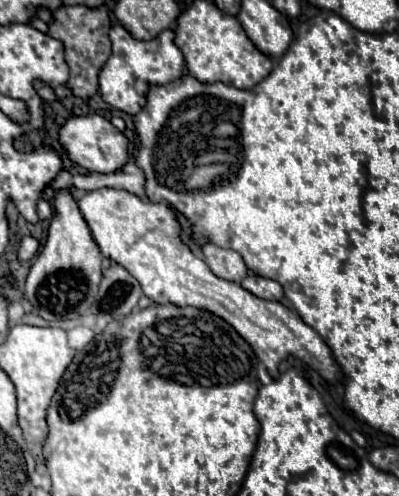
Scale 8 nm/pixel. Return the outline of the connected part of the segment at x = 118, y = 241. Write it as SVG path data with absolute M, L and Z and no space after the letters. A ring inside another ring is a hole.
M113 188L87 192L77 204L101 254L121 264L133 278L137 278L145 296L155 304L173 304L181 308L193 306L223 318L253 348L255 356L267 366L273 378L279 374L277 364L289 354L307 362L329 382L341 378L327 344L293 310L281 302L261 300L241 288L241 284L217 278L211 268L207 268L207 264L181 242L181 226L167 204L151 204L127 190Z

